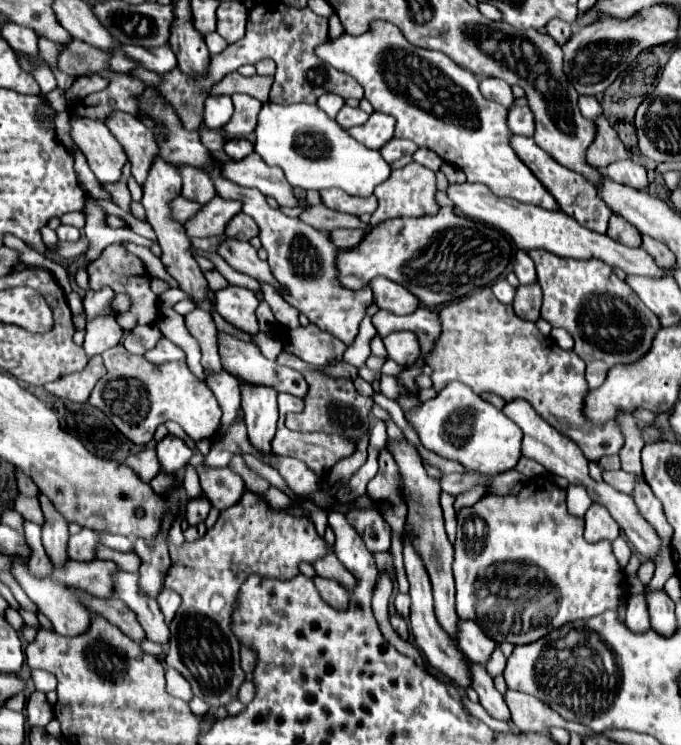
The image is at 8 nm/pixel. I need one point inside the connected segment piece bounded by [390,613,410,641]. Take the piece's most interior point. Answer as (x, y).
(400, 626)

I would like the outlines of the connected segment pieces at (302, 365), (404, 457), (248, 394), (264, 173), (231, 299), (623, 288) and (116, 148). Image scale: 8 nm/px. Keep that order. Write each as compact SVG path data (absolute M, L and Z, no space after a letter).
M282 351L278 357L276 357L276 363L278 365L284 365L284 367L290 367L290 369L296 369L304 375L306 383L308 383L308 393L304 397L304 411L302 413L292 413L292 415L286 415L286 425L288 429L292 431L322 431L322 433L338 433L340 437L346 437L354 443L358 443L362 439L362 431L370 431L370 423L372 423L372 407L374 407L374 401L370 397L364 397L356 391L352 379L336 379L336 377L330 377L330 375L324 375L322 367L316 367L316 365L310 365L302 359L298 359L296 355L292 353L286 353Z
M390 441L386 445L388 449L392 449L392 455L396 459L396 465L400 469L402 481L404 481L404 489L408 495L408 521L414 525L414 545L424 561L424 567L428 567L428 575L432 581L432 589L434 589L434 611L436 611L436 619L440 623L440 627L448 633L448 637L452 639L452 643L458 647L458 615L456 615L455 607L455 579L453 575L452 565L454 562L454 547L446 537L444 531L444 519L442 519L442 509L440 509L440 483L434 481L432 477L426 475L420 455L418 451L408 443L408 441Z
M242 385L242 409L248 425L248 439L252 447L262 455L274 455L272 439L276 433L278 405L274 389L256 389L252 385Z
M250 153L244 161L238 163L232 161L224 163L222 177L240 187L258 189L260 193L274 197L280 205L308 207L306 201L298 201L292 189L288 189L288 181L284 181L284 173L280 173L280 169L272 169L270 165L266 165L258 153Z
M230 285L222 291L216 291L216 311L224 317L226 323L248 335L258 333L256 307L256 295L250 289Z
M532 249L528 251L530 259L536 263L538 283L544 291L544 303L542 303L542 319L548 321L552 327L562 327L574 337L574 351L578 357L586 363L586 381L590 389L598 389L612 365L630 365L640 361L652 347L652 339L660 329L660 321L656 321L656 315L648 311L644 303L638 301L636 293L620 281L612 267L598 259L570 259L570 257L558 257L550 251Z
M70 121L72 125L72 139L82 149L82 153L88 159L90 169L94 171L96 179L106 183L118 183L122 177L122 167L128 161L122 145L116 141L116 137L110 133L106 125L100 125L98 121Z

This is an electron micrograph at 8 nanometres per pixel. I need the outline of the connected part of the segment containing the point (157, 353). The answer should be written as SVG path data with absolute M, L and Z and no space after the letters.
M162 337L154 349L150 349L146 355L144 355L152 365L162 365L162 363L168 363L168 361L178 361L178 359L184 359L186 353L174 345L170 339Z

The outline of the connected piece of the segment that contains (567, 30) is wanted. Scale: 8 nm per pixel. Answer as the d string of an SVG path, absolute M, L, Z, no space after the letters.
M550 21L550 23L546 25L546 31L548 31L548 35L550 35L558 45L564 45L564 43L570 39L570 35L572 35L572 25L568 25L568 23L564 23L564 21Z

